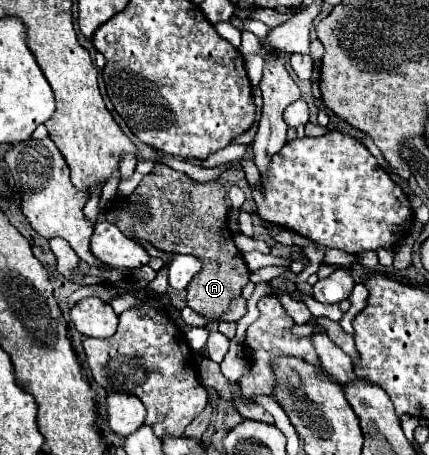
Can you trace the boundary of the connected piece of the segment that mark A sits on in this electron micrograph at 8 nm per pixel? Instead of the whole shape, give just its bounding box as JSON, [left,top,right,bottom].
[132,163,250,319]

